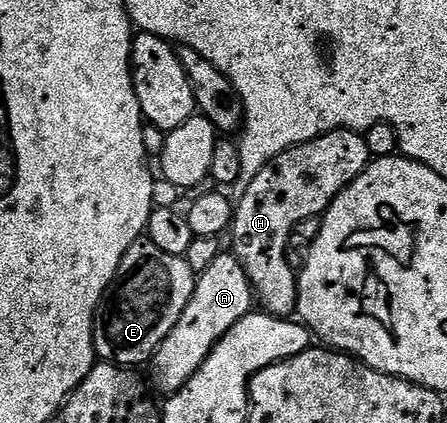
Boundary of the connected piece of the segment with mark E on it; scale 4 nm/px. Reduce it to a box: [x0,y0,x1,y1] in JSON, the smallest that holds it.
[95,240,197,368]

